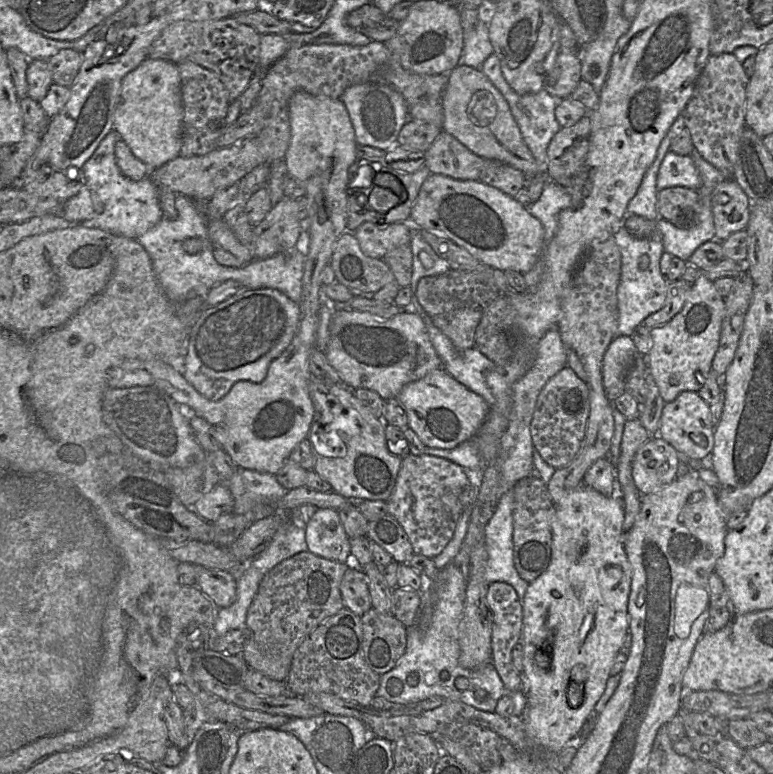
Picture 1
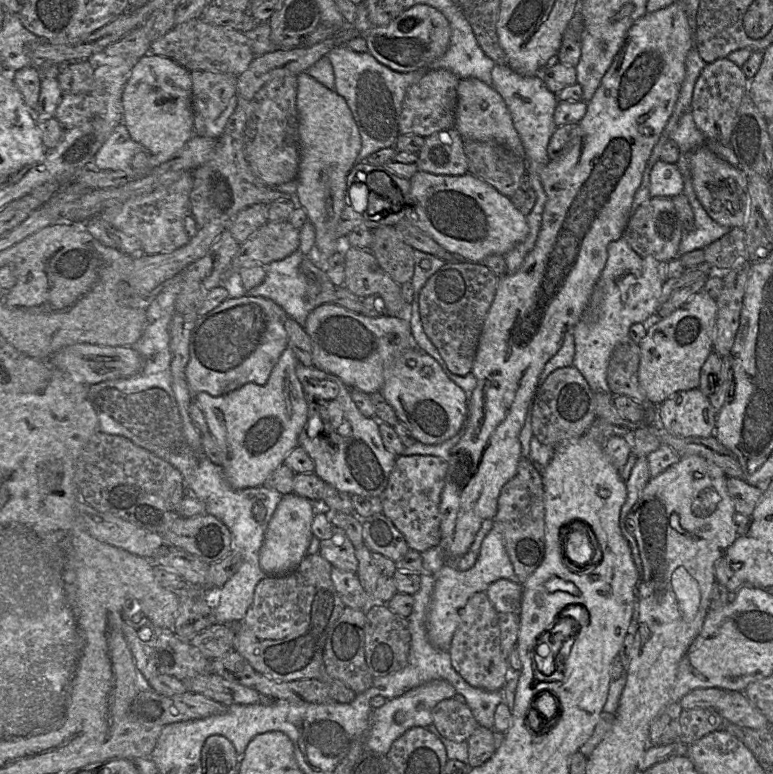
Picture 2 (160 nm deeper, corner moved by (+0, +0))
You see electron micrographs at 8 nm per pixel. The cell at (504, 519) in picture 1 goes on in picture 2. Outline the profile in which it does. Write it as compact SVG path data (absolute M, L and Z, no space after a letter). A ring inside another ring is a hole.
M493 527L483 539L479 556L472 568L460 571L454 567L453 563L446 563L434 574L434 577L434 589L426 617L427 636L435 648L447 651L462 610L474 593L486 592L491 583L501 578L520 583L505 549L502 535L496 527Z

